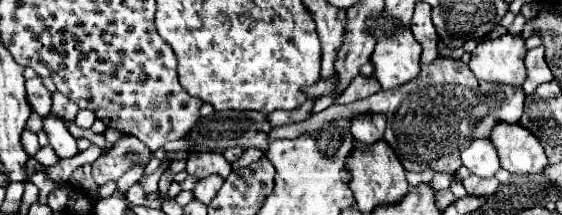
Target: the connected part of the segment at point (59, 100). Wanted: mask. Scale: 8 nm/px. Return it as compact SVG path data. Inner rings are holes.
M53 92L53 106L51 106L51 112L53 114L57 114L57 116L61 116L61 118L65 118L65 120L69 120L69 122L73 122L73 118L77 116L77 112L79 112L79 106L75 104L75 102L71 102L71 100L67 100L63 94L59 94L59 92Z

